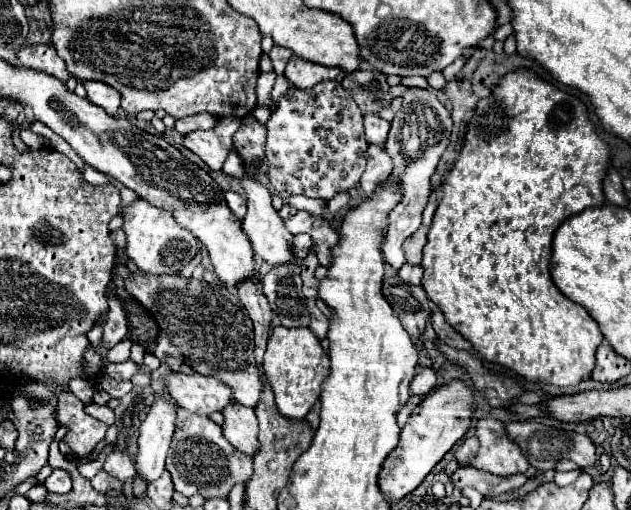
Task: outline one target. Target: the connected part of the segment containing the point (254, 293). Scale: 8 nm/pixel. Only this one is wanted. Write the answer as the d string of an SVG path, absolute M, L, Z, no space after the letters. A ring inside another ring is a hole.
M243 282L235 288L237 298L241 300L241 304L247 308L251 320L253 320L253 342L255 342L255 366L261 368L263 364L263 354L265 354L265 346L267 346L267 338L269 338L269 326L271 326L271 306L267 302L267 298L261 292L261 282Z

